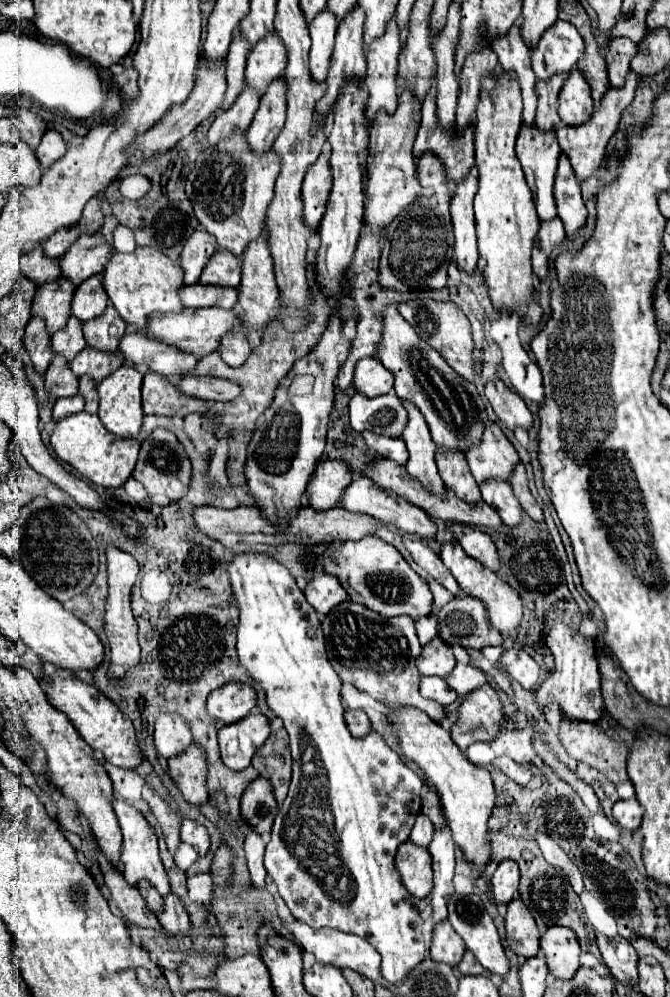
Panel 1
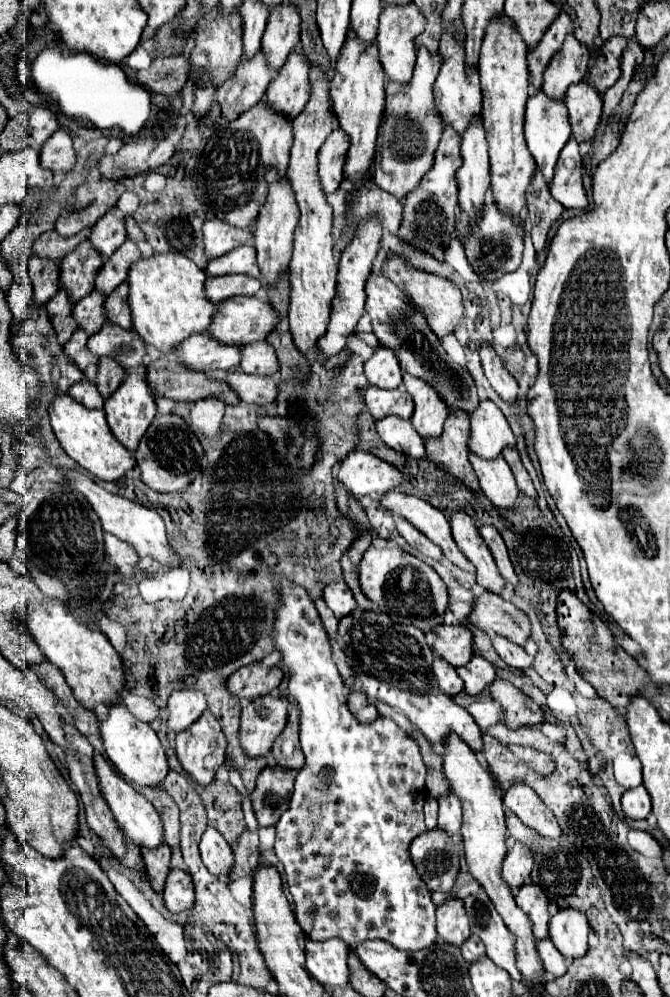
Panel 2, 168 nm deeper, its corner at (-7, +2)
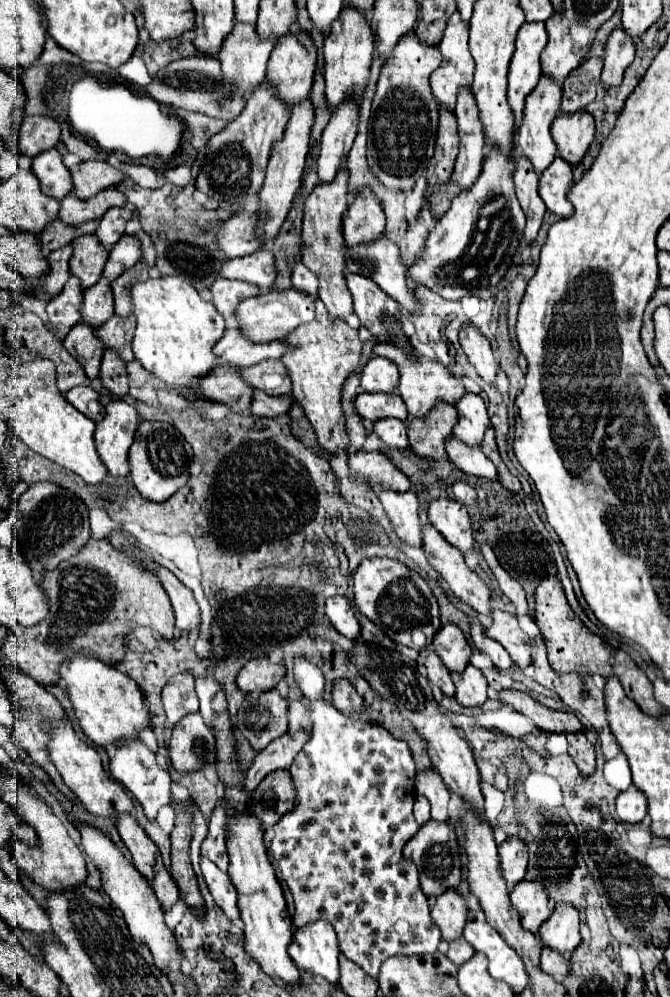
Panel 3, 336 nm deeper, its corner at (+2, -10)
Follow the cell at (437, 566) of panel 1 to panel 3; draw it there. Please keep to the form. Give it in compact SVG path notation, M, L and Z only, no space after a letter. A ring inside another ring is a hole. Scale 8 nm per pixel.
M380 489L378 499L382 501L396 535L410 543L420 545L422 543L422 525L418 519L418 497L414 491L406 493L394 493L394 489Z

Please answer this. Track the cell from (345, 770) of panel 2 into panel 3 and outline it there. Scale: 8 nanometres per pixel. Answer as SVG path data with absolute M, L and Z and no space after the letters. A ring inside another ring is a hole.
M294 661L294 679L304 699L310 701L314 735L292 761L290 773L298 795L294 809L274 825L270 853L292 891L296 905L294 925L302 927L316 919L330 921L336 929L340 951L376 979L382 961L390 955L434 953L440 943L440 929L434 925L428 899L418 885L418 869L402 855L402 847L420 827L412 815L414 759L408 743L392 737L382 725L350 719L336 707L318 703L324 693L324 677L310 661Z

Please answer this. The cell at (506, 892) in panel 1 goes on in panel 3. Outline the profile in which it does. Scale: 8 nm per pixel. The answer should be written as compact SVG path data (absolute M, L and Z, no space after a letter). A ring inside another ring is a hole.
M508 837L500 847L498 847L504 879L508 887L512 889L516 883L524 879L526 867L528 867L528 847L520 837Z

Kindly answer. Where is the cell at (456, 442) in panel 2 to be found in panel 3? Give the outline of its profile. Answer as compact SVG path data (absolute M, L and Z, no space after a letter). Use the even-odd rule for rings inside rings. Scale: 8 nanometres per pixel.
M438 405L438 409L430 409L430 417L426 417L426 421L408 421L410 449L420 457L446 457L444 439L452 435L456 421L458 413L454 405Z

